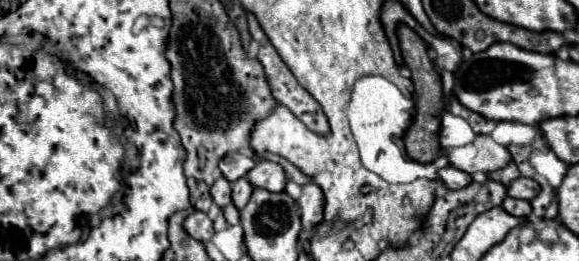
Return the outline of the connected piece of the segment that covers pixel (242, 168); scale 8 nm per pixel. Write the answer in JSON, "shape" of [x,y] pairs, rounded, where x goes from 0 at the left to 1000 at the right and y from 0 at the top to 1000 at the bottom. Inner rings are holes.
{"shape":[[[396,582],[382,605],[378,621],[378,651],[382,667],[396,690],[396,697],[406,697],[409,682],[423,674],[434,644],[440,636],[440,613],[430,605],[430,598],[420,598],[420,590],[406,590],[406,582]]]}

